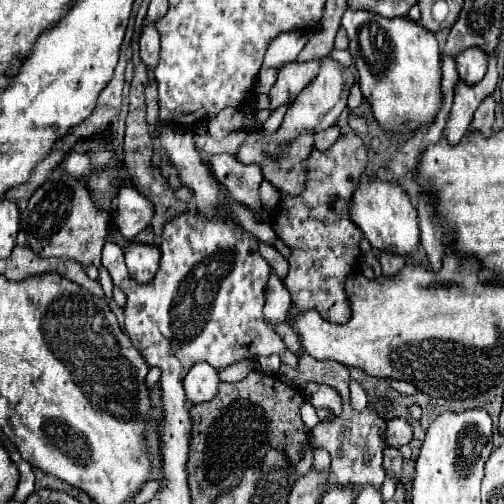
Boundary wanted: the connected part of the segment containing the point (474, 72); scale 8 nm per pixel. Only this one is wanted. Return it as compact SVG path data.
M466 48L456 56L456 68L460 74L460 80L466 84L476 84L486 74L488 56L476 48Z

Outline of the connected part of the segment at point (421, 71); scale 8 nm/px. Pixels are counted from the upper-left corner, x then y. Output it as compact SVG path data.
M346 8L344 16L342 16L342 26L348 32L350 38L350 48L348 52L354 58L358 76L360 76L360 88L362 94L366 96L366 100L372 106L372 114L376 124L388 134L402 134L404 126L408 134L416 134L418 130L426 128L428 124L432 124L436 120L436 114L442 106L442 54L440 54L440 46L438 40L432 32L424 30L422 26L414 24L408 18L384 18L380 14L372 14L366 10L352 10Z

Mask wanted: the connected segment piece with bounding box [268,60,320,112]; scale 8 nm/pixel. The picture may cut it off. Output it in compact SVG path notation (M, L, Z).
M310 60L304 64L298 62L288 62L282 66L276 84L270 88L270 112L274 112L276 108L290 104L296 100L296 96L316 78L320 68L318 60Z

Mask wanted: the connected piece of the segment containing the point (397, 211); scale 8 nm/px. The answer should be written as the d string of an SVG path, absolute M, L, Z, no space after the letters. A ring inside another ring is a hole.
M378 178L360 182L352 194L350 218L374 248L394 252L394 254L412 254L420 246L416 208L412 206L412 200L406 194L406 190L396 182L386 182Z

